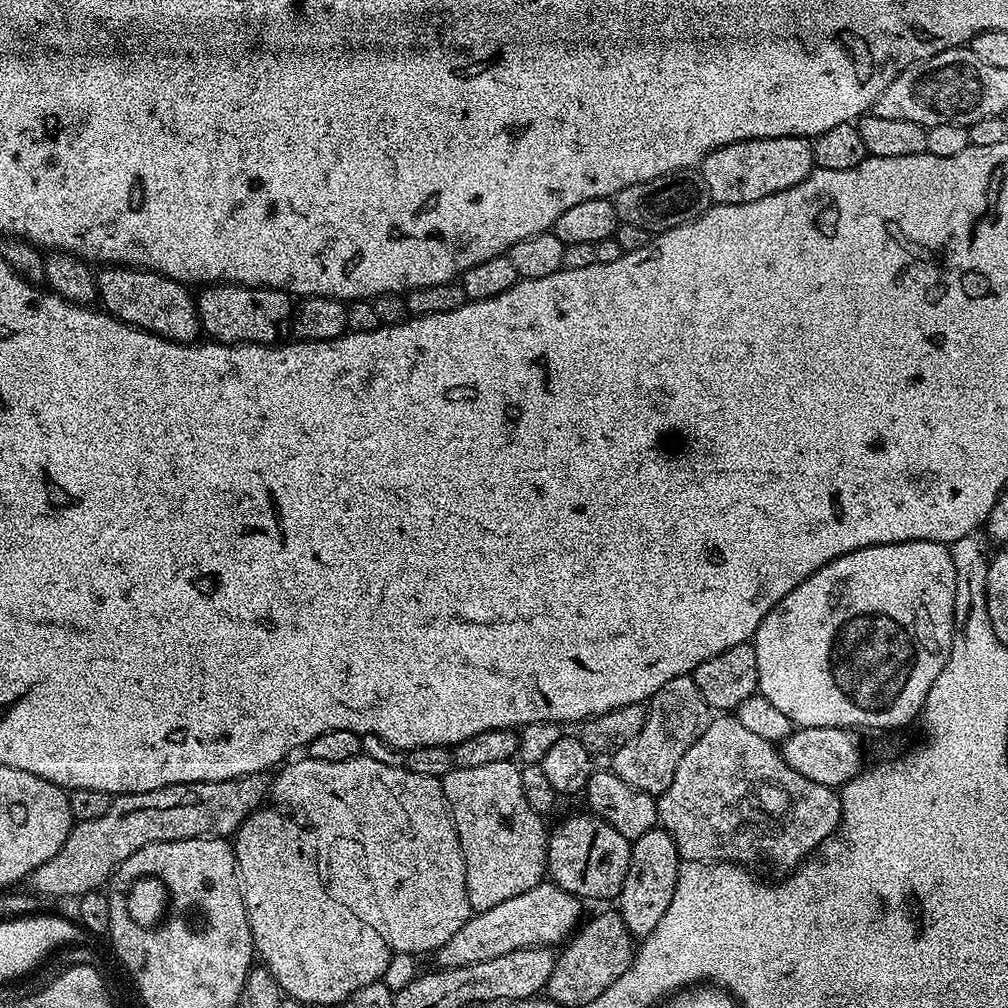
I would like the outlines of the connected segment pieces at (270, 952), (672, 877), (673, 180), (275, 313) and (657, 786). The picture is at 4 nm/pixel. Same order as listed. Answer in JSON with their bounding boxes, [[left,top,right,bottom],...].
[[234,807,393,1006],[618,826,682,938],[614,168,714,234],[195,282,294,344],[610,675,710,794]]

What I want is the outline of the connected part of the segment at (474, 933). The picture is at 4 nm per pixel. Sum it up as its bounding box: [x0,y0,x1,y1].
[434,880,582,968]

